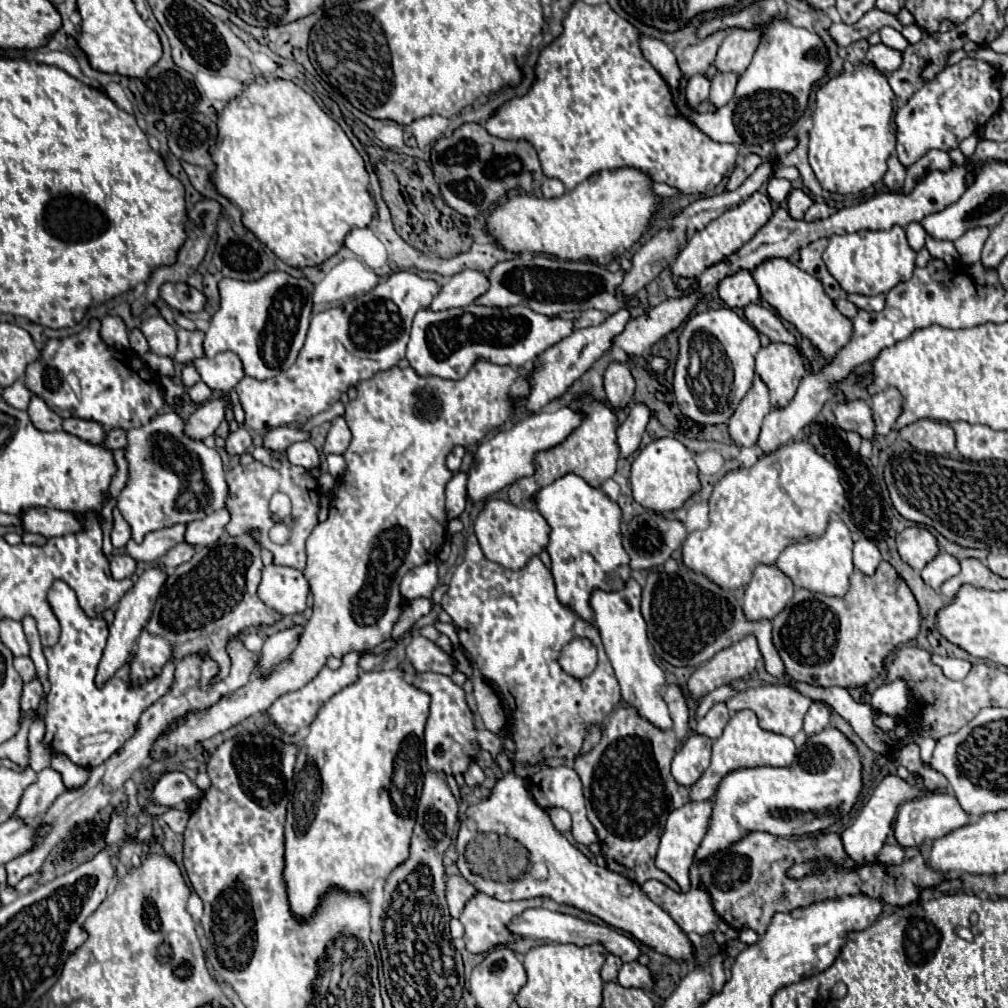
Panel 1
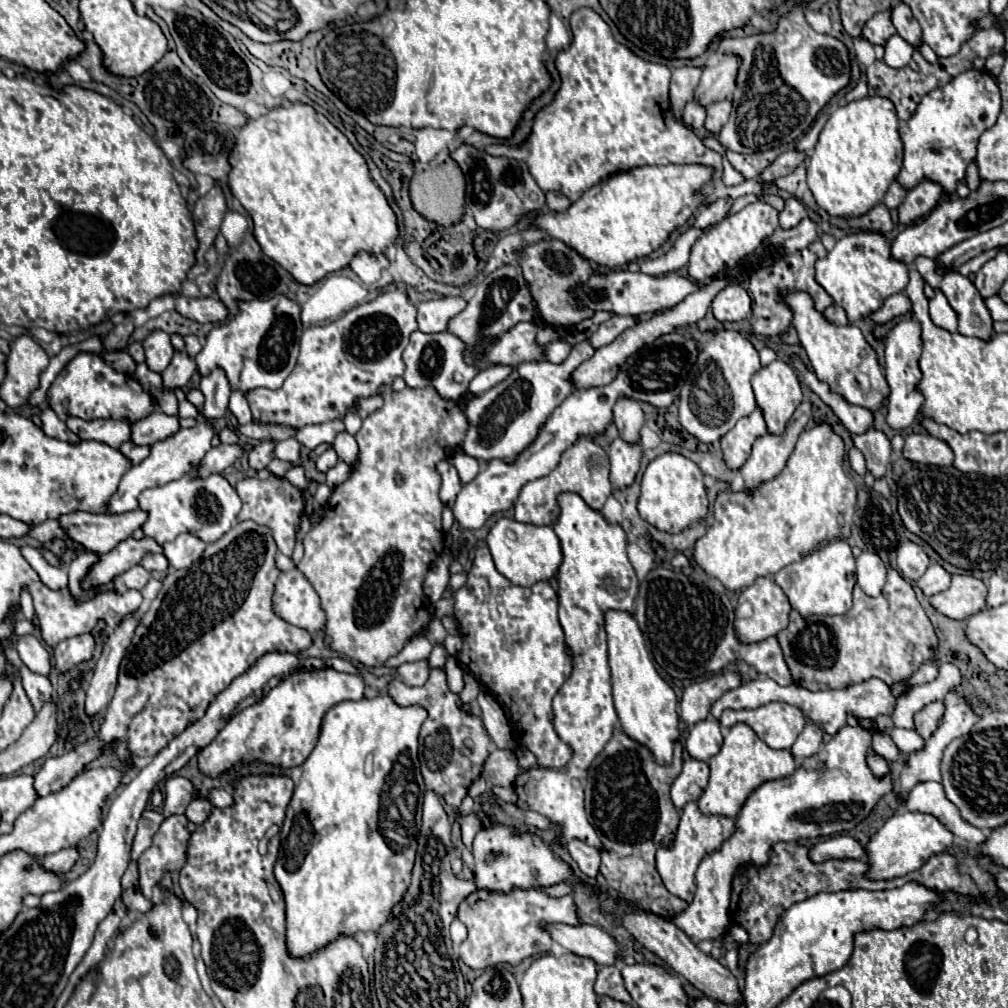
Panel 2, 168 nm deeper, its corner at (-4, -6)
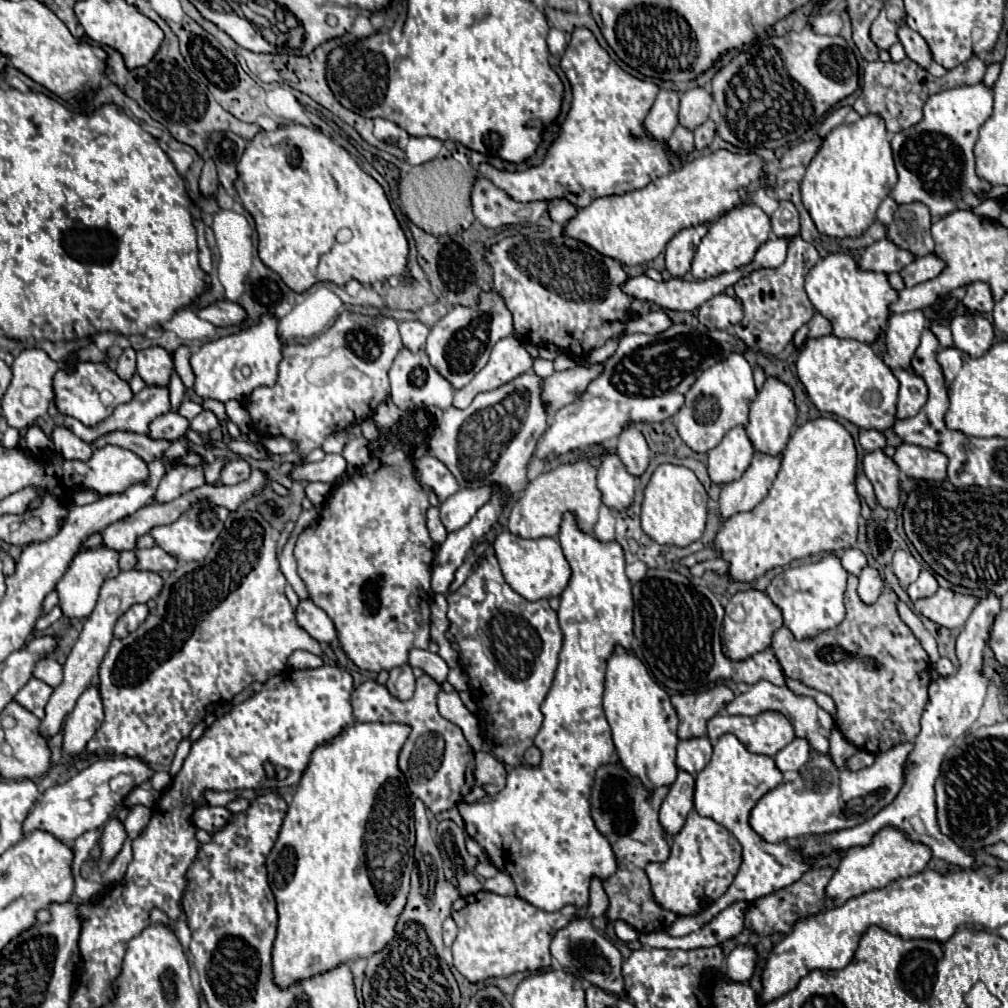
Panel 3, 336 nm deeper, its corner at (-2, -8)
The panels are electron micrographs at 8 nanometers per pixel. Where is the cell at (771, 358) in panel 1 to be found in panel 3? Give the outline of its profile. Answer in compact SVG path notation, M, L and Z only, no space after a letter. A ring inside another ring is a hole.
M776 377L766 379L762 391L750 403L750 423L746 425L746 435L756 451L764 455L780 455L790 439L790 431L796 425L796 405L794 395L788 385L778 381Z

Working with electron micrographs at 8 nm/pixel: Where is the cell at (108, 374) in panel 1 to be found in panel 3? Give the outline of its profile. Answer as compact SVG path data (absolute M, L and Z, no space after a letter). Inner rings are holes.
M78 363L78 369L74 373L66 373L60 369L54 377L54 395L56 395L56 407L60 413L76 417L86 427L94 427L102 423L106 417L114 413L114 409L120 403L128 403L132 399L130 385L122 381L108 363Z

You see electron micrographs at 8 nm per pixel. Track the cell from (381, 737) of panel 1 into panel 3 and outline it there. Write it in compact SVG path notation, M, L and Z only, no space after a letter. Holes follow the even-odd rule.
M356 723L346 731L346 735L338 735L336 739L332 739L326 745L320 745L312 753L310 765L304 771L296 787L296 793L292 797L292 803L288 807L288 813L284 817L276 845L272 847L266 859L270 889L276 897L276 907L278 907L278 933L272 949L272 975L274 975L274 983L280 989L288 989L290 985L310 979L314 975L322 975L342 963L368 959L370 955L382 951L394 939L394 927L406 905L406 897L410 891L410 873L414 869L414 809L412 809L412 797L406 785L406 777L398 769L398 753L408 733L410 727L400 723Z

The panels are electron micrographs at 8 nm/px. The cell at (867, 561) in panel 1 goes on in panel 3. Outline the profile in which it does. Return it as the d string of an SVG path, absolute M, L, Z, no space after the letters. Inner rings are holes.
M866 567L866 569L860 573L858 579L860 579L860 583L858 583L858 595L860 595L862 603L872 605L872 603L880 597L880 593L882 593L882 589L884 589L884 583L882 583L878 571L872 569L872 567Z

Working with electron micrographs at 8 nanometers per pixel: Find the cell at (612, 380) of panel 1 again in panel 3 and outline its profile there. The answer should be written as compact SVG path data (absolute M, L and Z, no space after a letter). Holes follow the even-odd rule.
M628 425L622 431L622 435L618 437L616 453L630 475L640 477L648 469L648 443L644 441L644 435L636 429L636 425Z

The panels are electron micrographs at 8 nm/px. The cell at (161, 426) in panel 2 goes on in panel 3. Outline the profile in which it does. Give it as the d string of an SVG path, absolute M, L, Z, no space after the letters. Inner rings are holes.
M164 413L160 417L156 417L150 425L150 437L154 439L168 439L168 441L176 441L178 437L184 437L184 433L188 431L190 421L186 417L182 417L180 413Z

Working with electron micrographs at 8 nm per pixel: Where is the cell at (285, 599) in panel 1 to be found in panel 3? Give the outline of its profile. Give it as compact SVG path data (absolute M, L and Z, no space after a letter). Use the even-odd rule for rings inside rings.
M310 599L300 601L296 609L296 621L320 643L332 643L338 635L332 619L320 607L316 607Z

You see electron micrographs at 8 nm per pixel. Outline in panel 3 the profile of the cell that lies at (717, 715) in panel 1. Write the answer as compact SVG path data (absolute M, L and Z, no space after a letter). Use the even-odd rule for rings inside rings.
M706 737L684 739L678 743L676 751L676 767L686 773L700 773L710 761L712 745Z

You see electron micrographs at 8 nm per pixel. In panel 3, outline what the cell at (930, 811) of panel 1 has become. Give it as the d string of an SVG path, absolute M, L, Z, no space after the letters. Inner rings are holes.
M886 827L886 829L878 831L878 835L874 837L874 841L868 847L850 849L842 857L840 867L836 869L834 877L826 885L826 903L832 905L832 907L838 907L844 901L848 901L852 897L858 897L866 891L882 889L882 887L890 885L892 881L896 881L900 877L916 875L916 873L920 873L928 867L930 857L932 857L930 849L926 849L920 843L914 843L914 841L906 839L904 833L894 829L894 827Z

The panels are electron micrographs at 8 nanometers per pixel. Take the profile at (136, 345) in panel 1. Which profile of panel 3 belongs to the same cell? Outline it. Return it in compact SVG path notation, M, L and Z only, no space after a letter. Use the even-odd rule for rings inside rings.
M124 349L122 357L116 363L116 373L124 381L130 381L130 377L134 375L134 371L136 371L136 351L134 349Z

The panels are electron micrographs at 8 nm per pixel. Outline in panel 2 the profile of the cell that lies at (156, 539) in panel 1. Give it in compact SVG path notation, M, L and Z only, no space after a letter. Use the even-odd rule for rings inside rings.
M144 537L140 541L126 539L116 549L112 549L108 555L100 555L100 561L86 575L82 587L90 589L90 587L96 587L96 585L110 583L116 575L120 575L126 569L140 563L140 559L144 559L144 555L162 553L162 551L164 551L162 545L158 545L154 539L148 539L148 537Z

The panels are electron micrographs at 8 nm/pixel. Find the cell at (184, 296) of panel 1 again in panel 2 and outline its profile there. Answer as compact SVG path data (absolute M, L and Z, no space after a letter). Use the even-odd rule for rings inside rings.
M176 295L176 311L198 323L218 323L224 321L228 315L228 309L218 297L190 299L184 295Z

